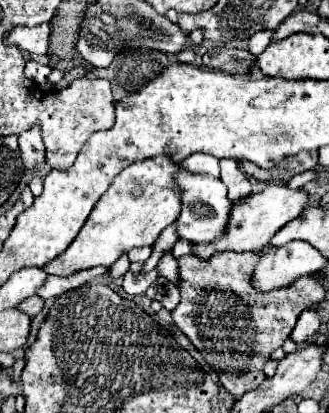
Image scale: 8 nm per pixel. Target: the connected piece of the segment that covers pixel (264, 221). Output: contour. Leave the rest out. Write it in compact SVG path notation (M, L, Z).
M268 184L262 192L252 194L244 204L232 206L232 216L228 224L228 232L224 238L210 244L194 244L194 254L200 258L210 258L216 252L232 250L232 252L260 252L270 238L292 218L298 218L310 206L310 196L302 188L288 188L286 184Z

